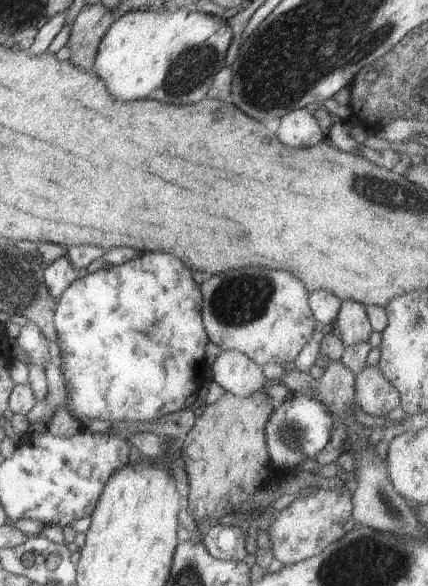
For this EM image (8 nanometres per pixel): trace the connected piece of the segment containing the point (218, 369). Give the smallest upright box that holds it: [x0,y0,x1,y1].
[211,350,269,398]

